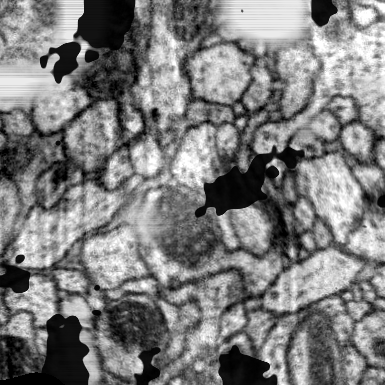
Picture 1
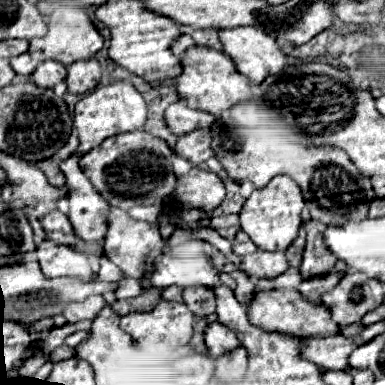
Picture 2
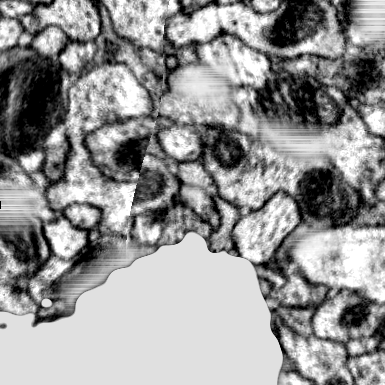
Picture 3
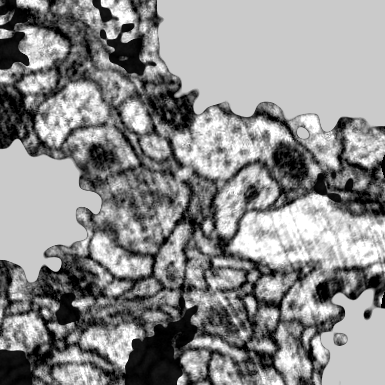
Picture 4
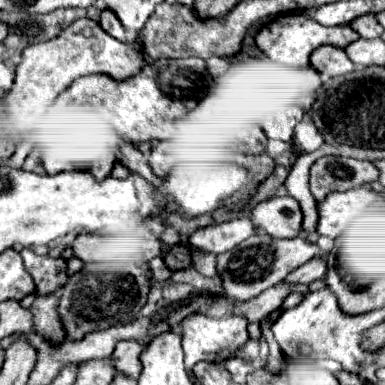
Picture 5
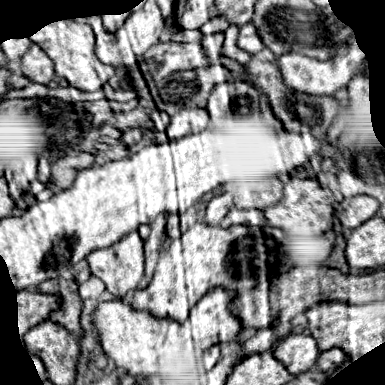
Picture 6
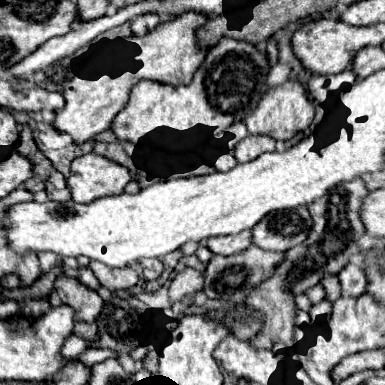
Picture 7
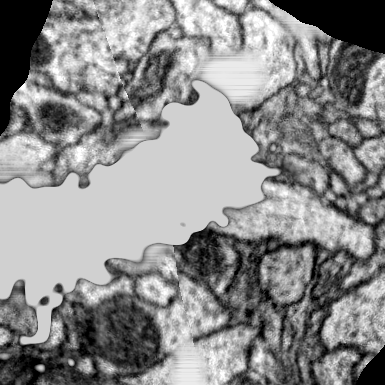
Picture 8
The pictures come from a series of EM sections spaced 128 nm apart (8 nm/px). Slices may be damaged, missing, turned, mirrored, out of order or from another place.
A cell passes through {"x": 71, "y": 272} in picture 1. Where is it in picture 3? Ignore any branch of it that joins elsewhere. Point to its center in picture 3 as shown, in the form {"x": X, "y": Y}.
{"x": 75, "y": 57}

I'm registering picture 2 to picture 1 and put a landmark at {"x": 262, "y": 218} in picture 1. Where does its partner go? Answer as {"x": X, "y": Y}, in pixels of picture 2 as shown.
{"x": 138, "y": 250}

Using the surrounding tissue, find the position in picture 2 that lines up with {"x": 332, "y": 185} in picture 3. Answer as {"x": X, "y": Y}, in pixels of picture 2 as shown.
{"x": 335, "y": 169}

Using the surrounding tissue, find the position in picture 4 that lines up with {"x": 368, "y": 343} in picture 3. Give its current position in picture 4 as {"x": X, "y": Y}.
{"x": 335, "y": 316}

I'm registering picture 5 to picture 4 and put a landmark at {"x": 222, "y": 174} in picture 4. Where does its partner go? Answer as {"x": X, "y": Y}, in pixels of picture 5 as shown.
{"x": 122, "y": 142}

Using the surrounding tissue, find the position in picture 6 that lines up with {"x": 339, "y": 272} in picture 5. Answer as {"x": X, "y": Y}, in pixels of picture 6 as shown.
{"x": 258, "y": 19}

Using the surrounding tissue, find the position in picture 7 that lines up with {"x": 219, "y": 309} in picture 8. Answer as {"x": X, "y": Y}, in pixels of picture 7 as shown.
{"x": 143, "y": 119}

